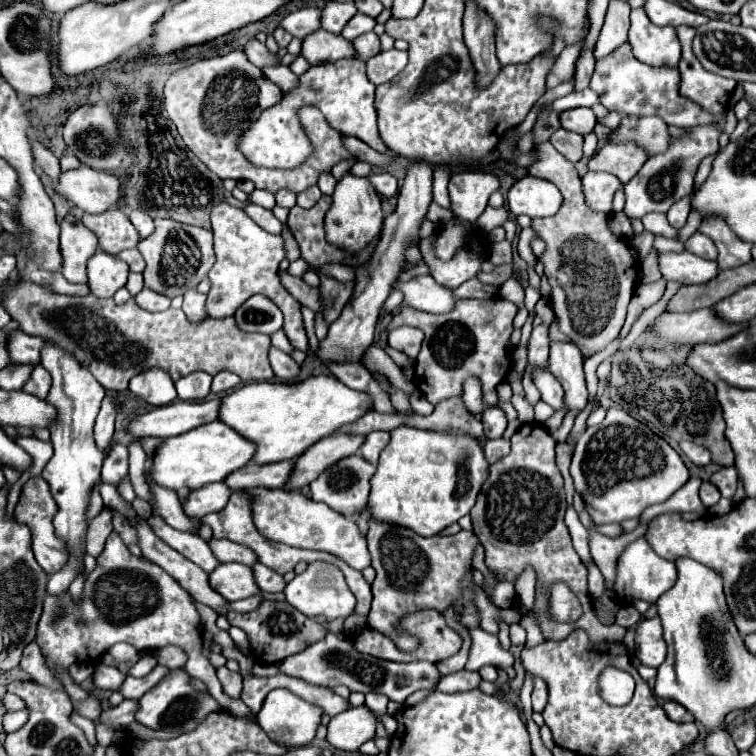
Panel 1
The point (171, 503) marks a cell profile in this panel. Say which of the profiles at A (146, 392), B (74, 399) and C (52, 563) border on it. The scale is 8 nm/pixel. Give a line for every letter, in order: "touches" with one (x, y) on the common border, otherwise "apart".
A: apart
B: apart
C: apart

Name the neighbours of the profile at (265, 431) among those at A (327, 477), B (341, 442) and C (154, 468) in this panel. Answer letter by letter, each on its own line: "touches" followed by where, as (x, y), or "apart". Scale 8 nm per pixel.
A: apart
B: touches (314, 443)
C: touches (239, 435)

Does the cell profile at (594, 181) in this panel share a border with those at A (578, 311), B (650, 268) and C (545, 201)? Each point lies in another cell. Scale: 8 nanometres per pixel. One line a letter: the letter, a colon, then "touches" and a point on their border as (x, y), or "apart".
A: touches (588, 203)
B: apart
C: apart

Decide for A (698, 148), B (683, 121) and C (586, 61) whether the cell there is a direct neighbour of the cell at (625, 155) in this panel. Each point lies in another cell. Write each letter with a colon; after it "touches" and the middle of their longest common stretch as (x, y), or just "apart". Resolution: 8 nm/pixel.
A: touches (639, 169)
B: apart
C: apart

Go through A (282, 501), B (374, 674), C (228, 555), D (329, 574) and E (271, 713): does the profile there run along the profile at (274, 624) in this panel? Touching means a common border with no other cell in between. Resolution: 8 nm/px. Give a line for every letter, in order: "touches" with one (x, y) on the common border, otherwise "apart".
A: apart
B: touches (302, 650)
C: apart
D: touches (296, 609)
E: apart

